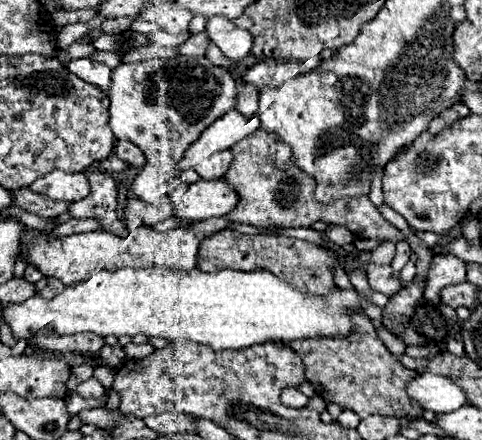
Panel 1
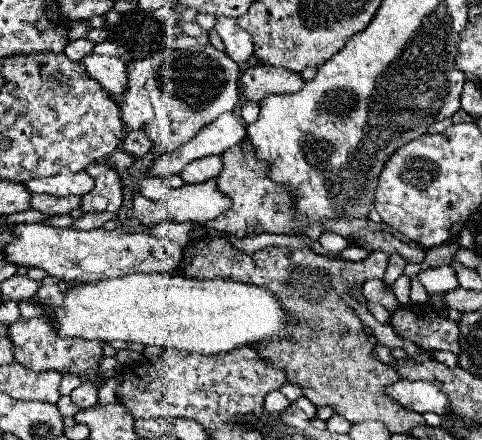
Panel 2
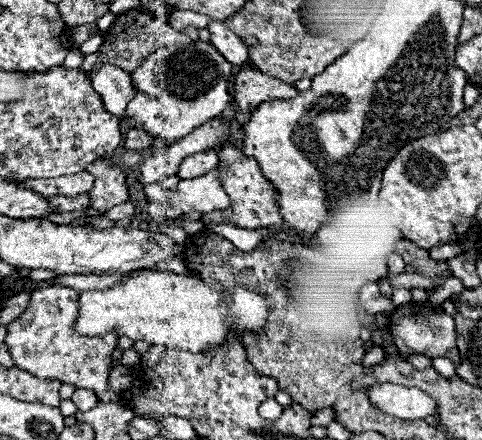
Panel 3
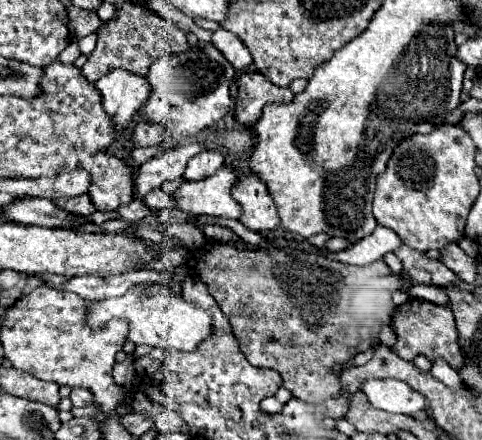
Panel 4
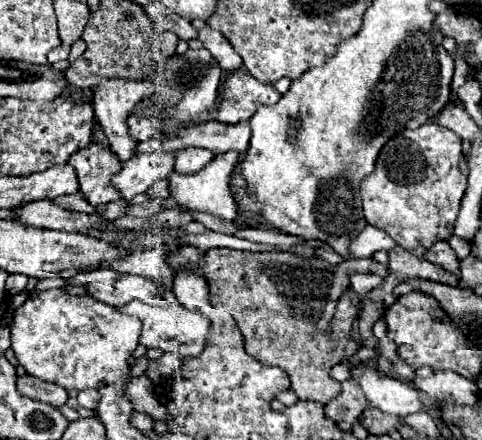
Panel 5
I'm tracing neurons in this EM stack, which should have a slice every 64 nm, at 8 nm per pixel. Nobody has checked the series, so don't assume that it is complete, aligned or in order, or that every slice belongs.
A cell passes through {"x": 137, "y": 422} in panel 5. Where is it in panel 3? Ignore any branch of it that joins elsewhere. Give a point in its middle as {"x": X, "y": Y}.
{"x": 141, "y": 429}

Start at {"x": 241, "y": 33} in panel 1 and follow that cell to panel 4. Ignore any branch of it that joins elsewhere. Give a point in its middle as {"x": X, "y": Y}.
{"x": 237, "y": 54}

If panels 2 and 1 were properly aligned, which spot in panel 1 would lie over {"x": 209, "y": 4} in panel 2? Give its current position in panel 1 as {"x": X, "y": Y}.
{"x": 199, "y": 11}

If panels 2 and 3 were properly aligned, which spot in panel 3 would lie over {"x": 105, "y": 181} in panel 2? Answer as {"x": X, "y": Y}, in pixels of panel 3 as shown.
{"x": 106, "y": 180}

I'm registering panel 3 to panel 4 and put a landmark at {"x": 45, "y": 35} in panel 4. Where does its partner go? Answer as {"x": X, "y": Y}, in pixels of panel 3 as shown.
{"x": 46, "y": 47}

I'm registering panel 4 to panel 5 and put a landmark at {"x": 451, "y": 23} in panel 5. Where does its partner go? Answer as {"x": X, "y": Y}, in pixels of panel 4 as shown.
{"x": 460, "y": 25}

